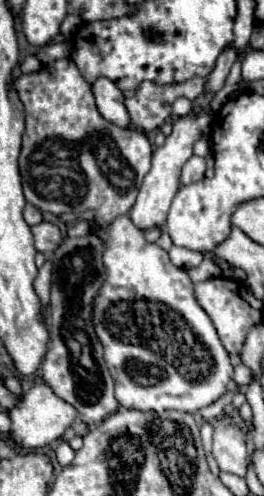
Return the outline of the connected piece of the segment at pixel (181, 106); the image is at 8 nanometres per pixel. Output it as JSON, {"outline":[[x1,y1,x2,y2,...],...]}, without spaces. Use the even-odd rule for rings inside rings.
{"outline":[[179,97,179,99,175,99,175,103,173,103,173,115,175,115,175,117,187,115,191,109,193,109,193,103,191,103,189,99,185,99,185,97]]}

